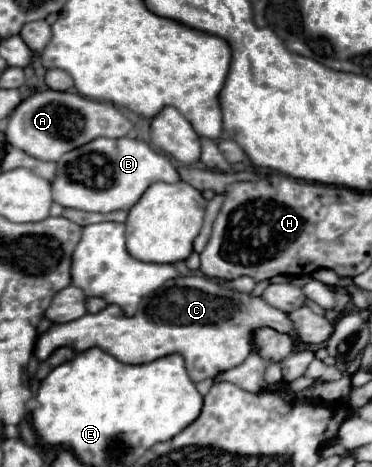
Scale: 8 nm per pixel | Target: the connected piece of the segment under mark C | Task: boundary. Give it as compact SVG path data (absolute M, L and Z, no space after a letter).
M186 276L166 282L160 290L146 296L132 318L124 316L122 310L112 304L98 314L84 314L74 322L52 324L50 330L38 338L34 354L42 362L54 350L64 346L74 352L98 346L126 364L146 364L166 354L182 354L188 376L194 382L200 382L218 372L240 366L254 348L252 332L262 326L270 326L278 332L292 332L288 316L266 304L262 298L228 290L212 278Z

